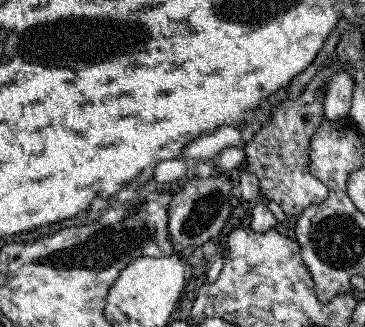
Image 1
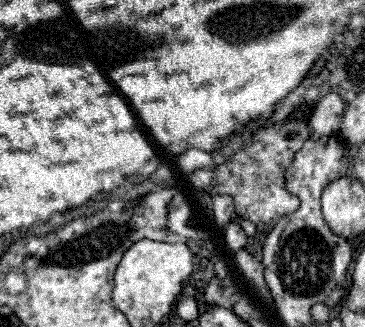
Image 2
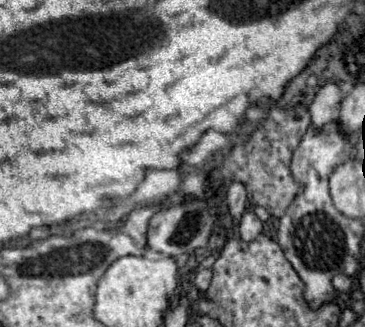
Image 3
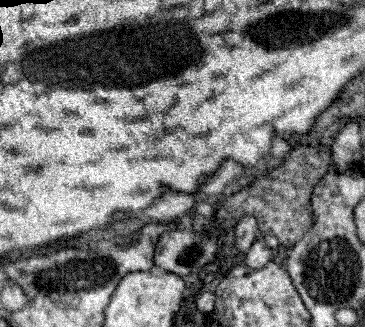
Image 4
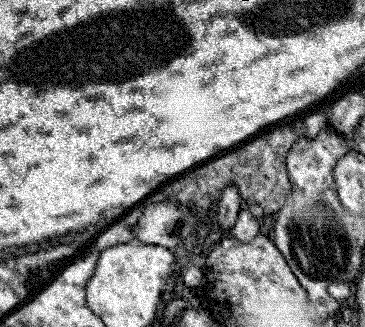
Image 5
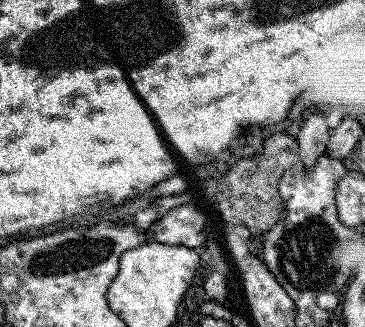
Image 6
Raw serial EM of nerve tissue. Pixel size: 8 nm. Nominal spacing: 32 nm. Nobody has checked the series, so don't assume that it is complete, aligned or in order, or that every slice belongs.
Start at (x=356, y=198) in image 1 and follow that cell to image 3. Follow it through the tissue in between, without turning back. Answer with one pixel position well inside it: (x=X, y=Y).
(x=352, y=190)

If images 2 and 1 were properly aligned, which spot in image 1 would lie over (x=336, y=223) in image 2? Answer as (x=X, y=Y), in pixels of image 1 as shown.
(x=364, y=209)

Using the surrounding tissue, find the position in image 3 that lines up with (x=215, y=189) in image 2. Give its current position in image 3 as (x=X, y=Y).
(x=230, y=173)

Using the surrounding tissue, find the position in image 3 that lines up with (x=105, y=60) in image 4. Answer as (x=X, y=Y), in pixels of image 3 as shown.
(x=73, y=46)

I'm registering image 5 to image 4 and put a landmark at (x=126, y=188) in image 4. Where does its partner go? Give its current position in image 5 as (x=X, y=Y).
(x=121, y=183)

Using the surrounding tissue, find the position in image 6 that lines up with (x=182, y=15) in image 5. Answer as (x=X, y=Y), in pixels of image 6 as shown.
(x=168, y=11)

